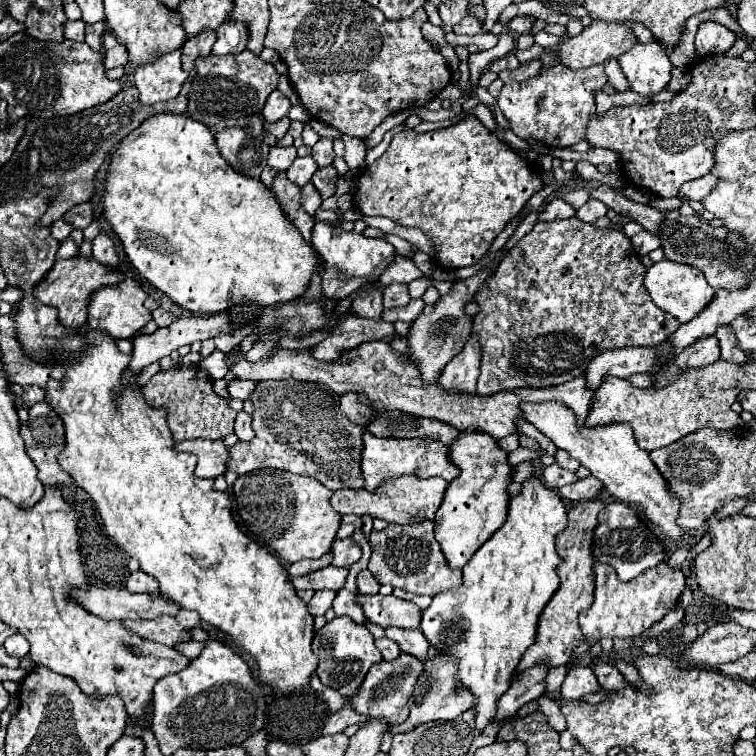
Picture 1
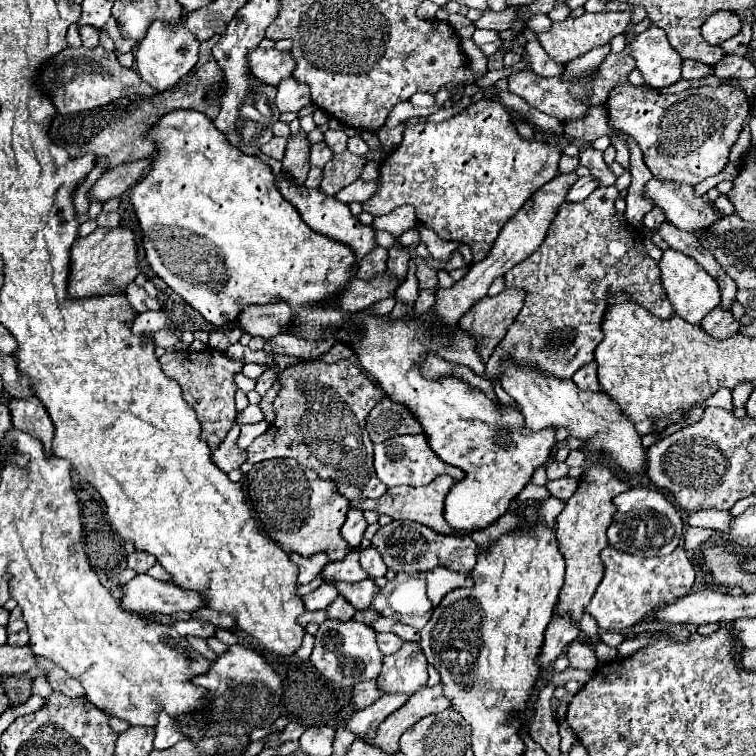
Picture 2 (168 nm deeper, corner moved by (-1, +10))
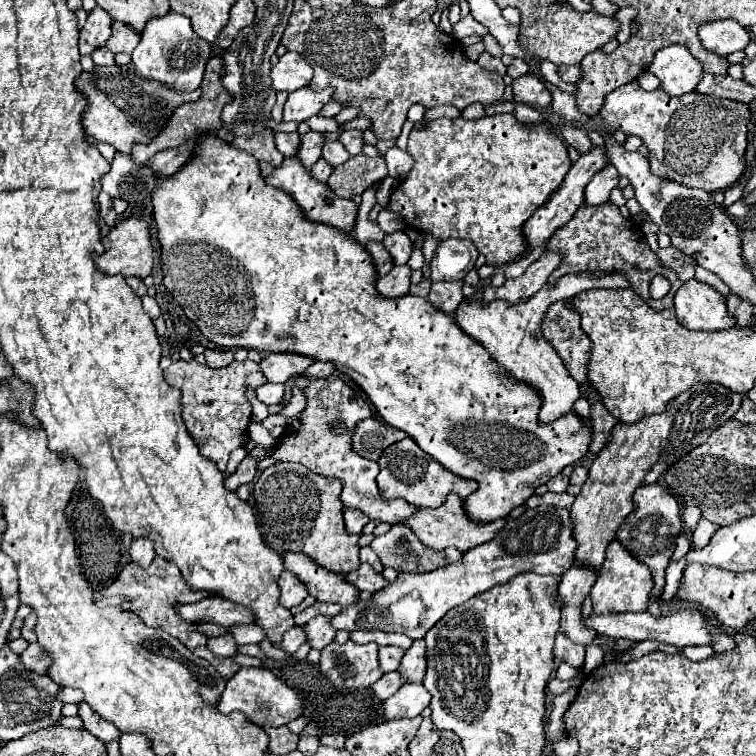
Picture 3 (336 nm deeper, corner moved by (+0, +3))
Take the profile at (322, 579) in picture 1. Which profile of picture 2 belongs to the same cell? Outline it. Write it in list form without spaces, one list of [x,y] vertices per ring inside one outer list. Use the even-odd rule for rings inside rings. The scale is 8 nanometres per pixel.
[[[351,550],[345,560],[337,560],[337,562],[329,562],[323,570],[321,570],[321,580],[331,580],[331,582],[361,582],[369,578],[361,566],[359,566],[359,552]]]

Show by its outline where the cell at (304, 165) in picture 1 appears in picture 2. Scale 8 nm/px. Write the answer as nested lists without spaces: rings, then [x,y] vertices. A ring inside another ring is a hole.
[[[325,142],[313,144],[311,150],[309,150],[309,162],[311,162],[311,166],[319,166],[319,168],[323,168],[323,166],[331,160],[331,156],[333,156],[333,152],[325,146]]]

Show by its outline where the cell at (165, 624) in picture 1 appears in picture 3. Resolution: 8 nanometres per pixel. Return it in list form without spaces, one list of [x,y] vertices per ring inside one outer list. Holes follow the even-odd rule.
[[[228,631],[224,635],[220,635],[220,637],[208,639],[208,649],[218,657],[234,657],[234,655],[238,655],[238,645],[236,645],[234,637]]]

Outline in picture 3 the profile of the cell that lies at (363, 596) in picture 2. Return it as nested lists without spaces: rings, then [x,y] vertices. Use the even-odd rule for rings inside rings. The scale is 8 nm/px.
[[[284,551],[284,569],[296,575],[306,587],[308,593],[322,601],[322,603],[338,603],[342,607],[356,603],[358,591],[352,587],[344,575],[332,573],[320,565],[316,565],[308,555],[304,553],[292,553]]]

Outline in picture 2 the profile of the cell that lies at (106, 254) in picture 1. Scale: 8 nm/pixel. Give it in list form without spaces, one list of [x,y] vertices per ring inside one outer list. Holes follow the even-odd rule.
[[[101,212],[97,218],[97,224],[101,228],[115,228],[115,226],[119,226],[119,214],[117,212],[109,212],[109,214]]]

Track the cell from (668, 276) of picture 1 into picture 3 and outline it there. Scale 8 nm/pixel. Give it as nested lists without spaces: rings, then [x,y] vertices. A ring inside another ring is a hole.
[[[690,279],[674,297],[678,323],[696,331],[722,331],[736,327],[736,319],[726,309],[726,299],[710,285]]]

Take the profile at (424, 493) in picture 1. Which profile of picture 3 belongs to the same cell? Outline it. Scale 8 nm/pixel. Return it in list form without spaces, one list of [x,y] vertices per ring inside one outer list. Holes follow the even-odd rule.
[[[452,493],[452,495],[448,495],[448,499],[442,507],[438,507],[438,509],[418,509],[412,519],[402,521],[402,523],[408,525],[412,531],[416,531],[416,537],[424,545],[428,545],[436,551],[442,551],[446,547],[456,547],[460,553],[466,553],[468,549],[494,539],[496,531],[500,531],[500,527],[506,523],[506,519],[496,519],[492,523],[476,523],[466,515],[464,501],[458,495]]]

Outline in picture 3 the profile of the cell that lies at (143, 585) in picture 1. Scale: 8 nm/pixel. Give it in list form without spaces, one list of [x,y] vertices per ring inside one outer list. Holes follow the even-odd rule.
[[[134,539],[132,545],[130,545],[130,555],[132,555],[132,561],[136,561],[140,567],[148,567],[154,559],[154,547],[152,547],[152,541],[150,539]]]

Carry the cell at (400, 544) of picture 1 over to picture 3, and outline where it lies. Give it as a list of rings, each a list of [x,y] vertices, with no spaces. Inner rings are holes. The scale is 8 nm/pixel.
[[[392,525],[392,529],[380,537],[374,537],[370,547],[380,557],[382,565],[404,571],[434,571],[452,563],[446,551],[434,551],[426,547],[410,527]]]

